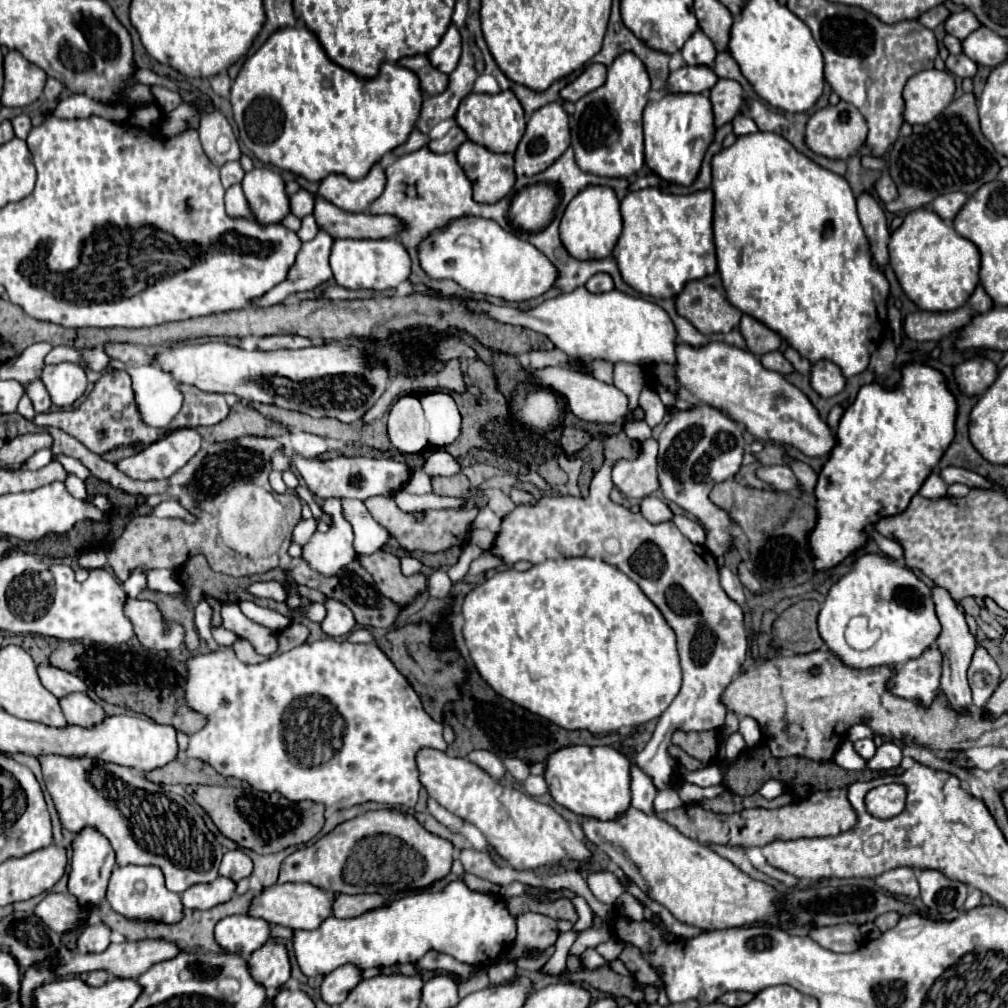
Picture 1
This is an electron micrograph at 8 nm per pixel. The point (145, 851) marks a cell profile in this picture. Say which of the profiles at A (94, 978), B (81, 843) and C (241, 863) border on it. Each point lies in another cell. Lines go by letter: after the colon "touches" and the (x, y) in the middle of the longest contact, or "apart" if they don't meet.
A: apart
B: touches (104, 836)
C: touches (220, 862)

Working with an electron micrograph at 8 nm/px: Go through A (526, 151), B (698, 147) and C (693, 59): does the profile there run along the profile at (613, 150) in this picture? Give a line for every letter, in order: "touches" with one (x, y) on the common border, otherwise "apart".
A: touches (570, 130)
B: touches (642, 130)
C: apart

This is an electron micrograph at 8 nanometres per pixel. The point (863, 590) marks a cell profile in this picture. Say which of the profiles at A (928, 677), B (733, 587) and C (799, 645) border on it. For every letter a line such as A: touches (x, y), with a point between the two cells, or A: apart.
A: touches (915, 658)
B: apart
C: touches (818, 629)

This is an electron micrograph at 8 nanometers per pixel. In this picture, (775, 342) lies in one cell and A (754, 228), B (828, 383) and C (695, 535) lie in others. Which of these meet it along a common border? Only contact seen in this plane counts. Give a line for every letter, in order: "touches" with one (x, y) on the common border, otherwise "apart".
A: touches (765, 324)
B: apart
C: apart

